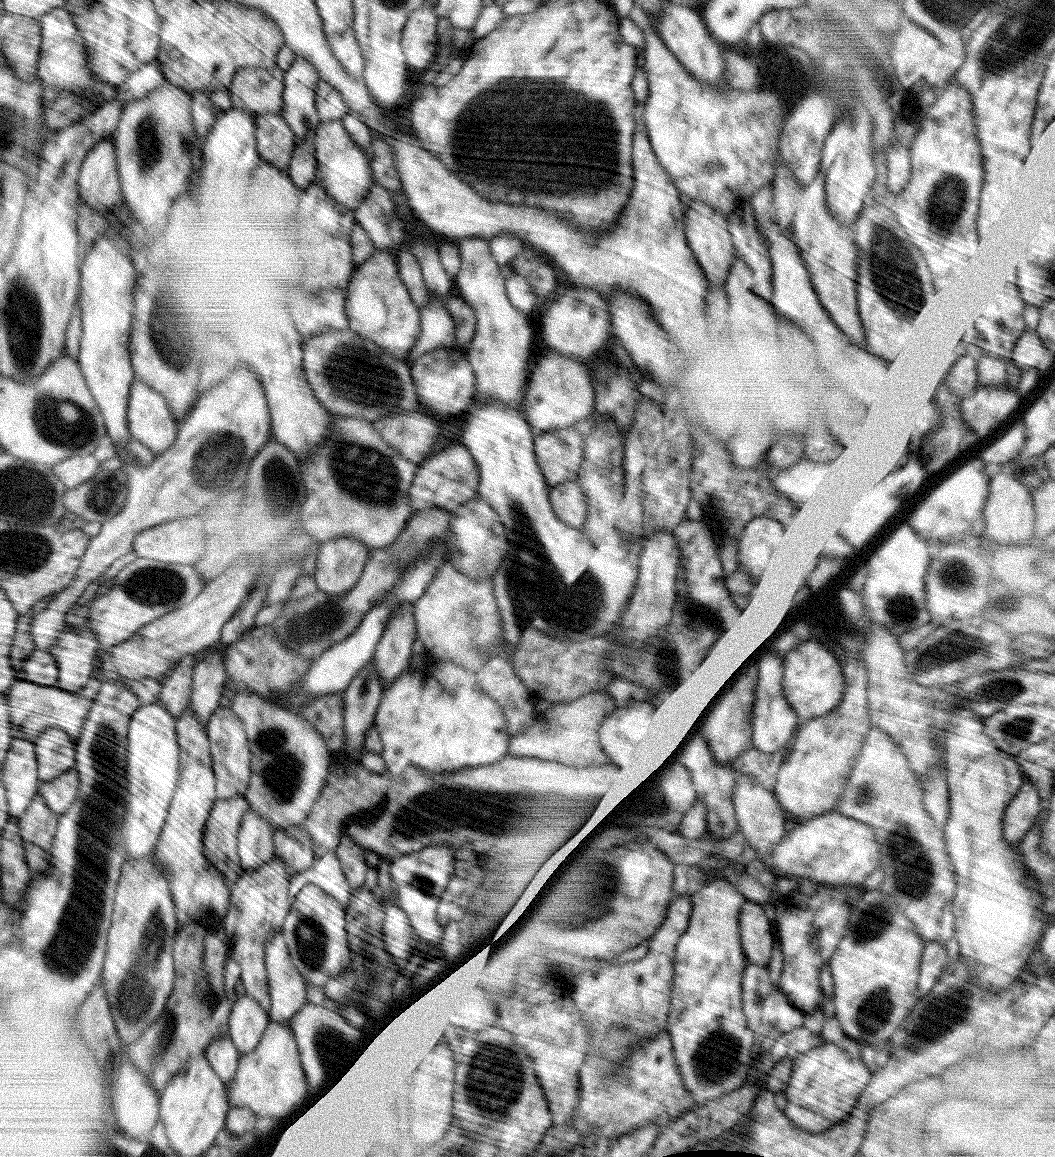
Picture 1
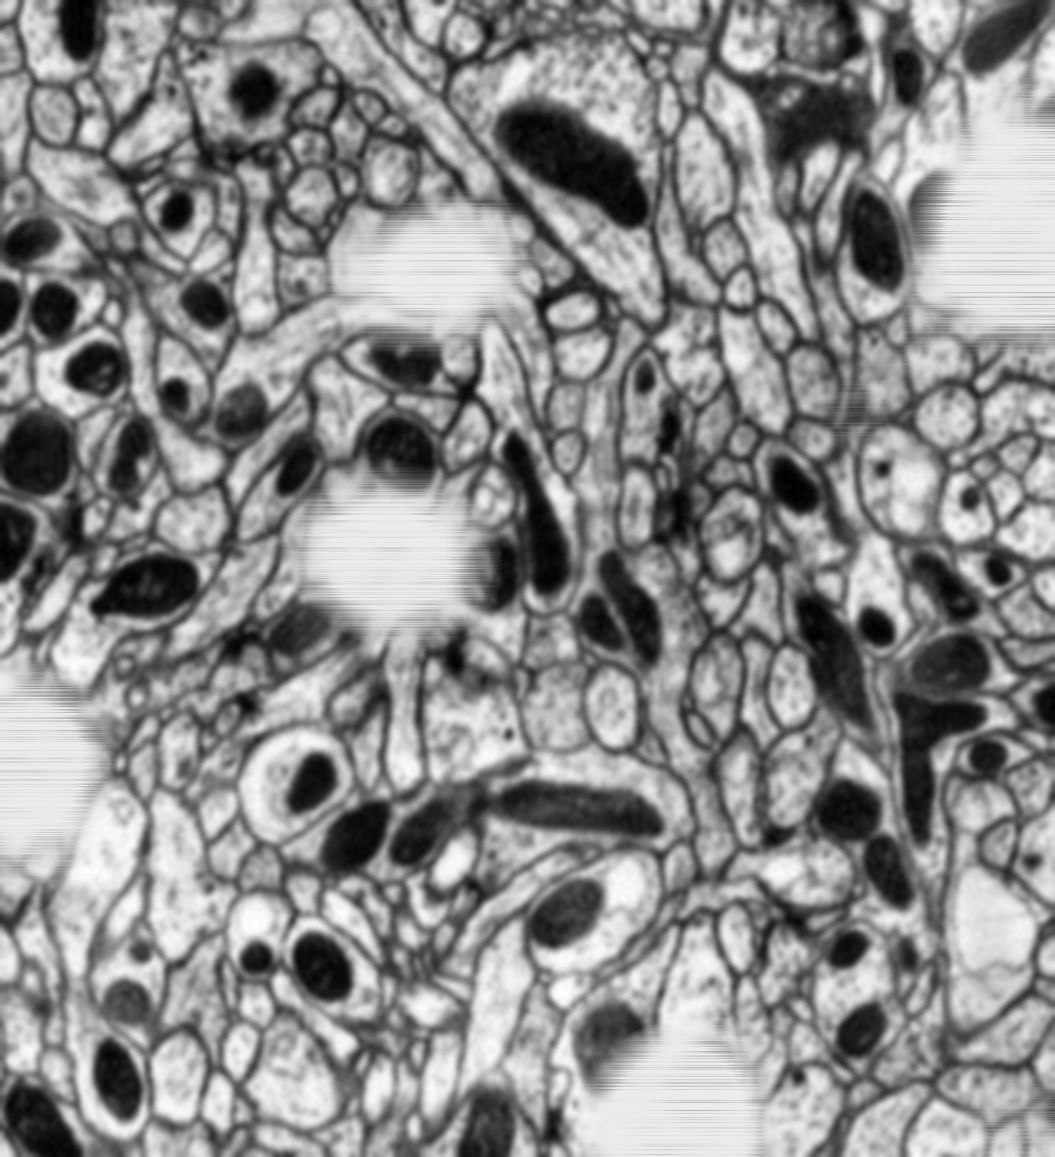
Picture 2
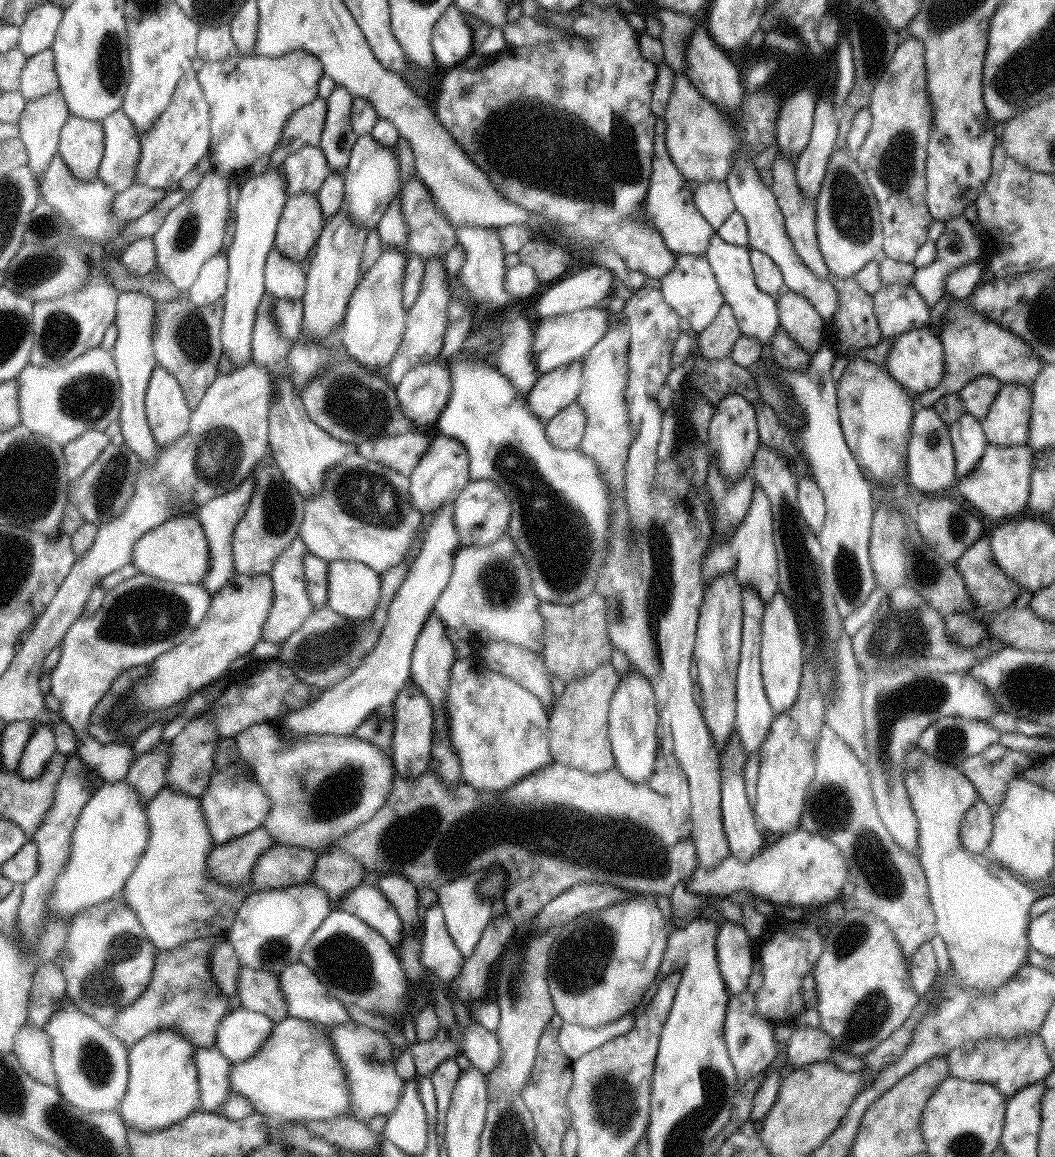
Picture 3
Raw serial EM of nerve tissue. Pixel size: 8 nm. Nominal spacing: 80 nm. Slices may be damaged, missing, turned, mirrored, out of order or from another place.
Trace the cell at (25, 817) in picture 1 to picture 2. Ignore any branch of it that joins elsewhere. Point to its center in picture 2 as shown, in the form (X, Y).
(14, 889)

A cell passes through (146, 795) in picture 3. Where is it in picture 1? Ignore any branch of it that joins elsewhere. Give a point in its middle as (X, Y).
(175, 695)

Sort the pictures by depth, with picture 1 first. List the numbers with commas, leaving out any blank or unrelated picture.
1, 3, 2

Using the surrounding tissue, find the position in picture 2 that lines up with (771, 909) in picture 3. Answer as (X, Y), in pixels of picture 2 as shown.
(778, 904)

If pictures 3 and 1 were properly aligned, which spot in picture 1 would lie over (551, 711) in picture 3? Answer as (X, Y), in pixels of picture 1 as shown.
(520, 719)

